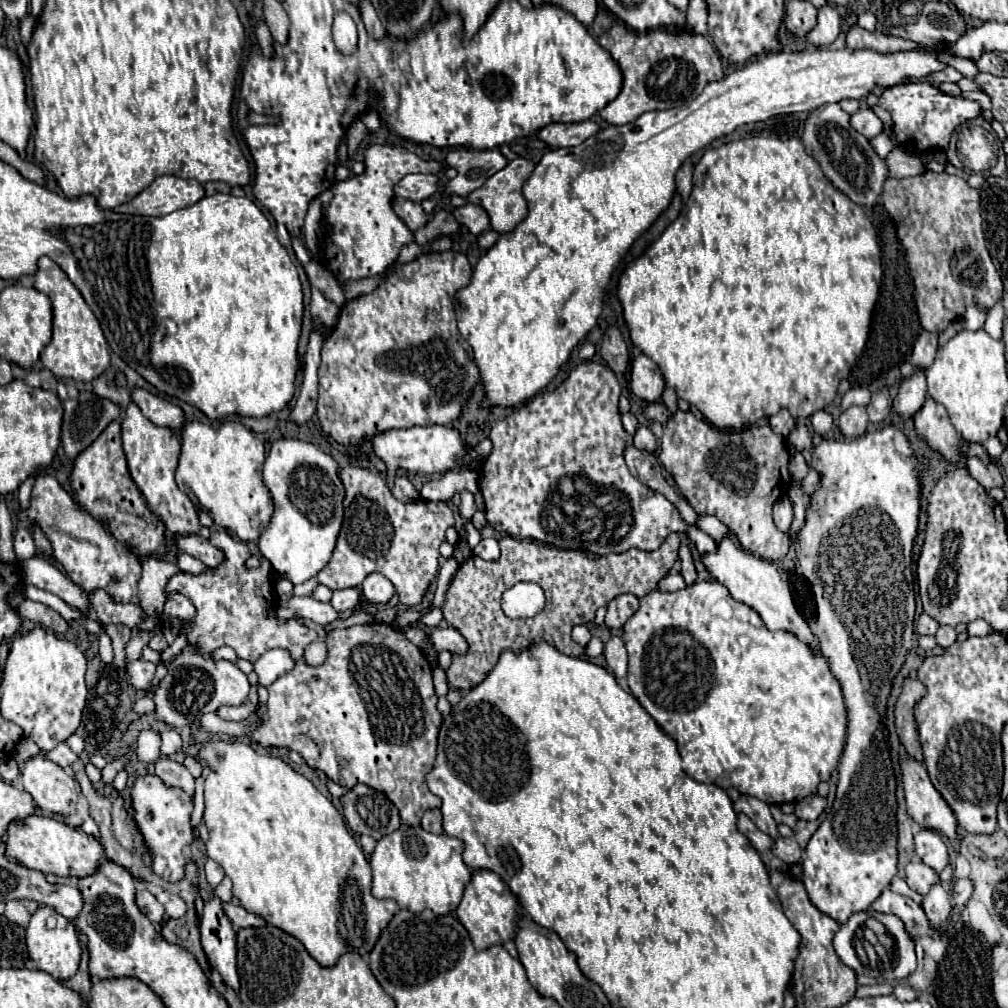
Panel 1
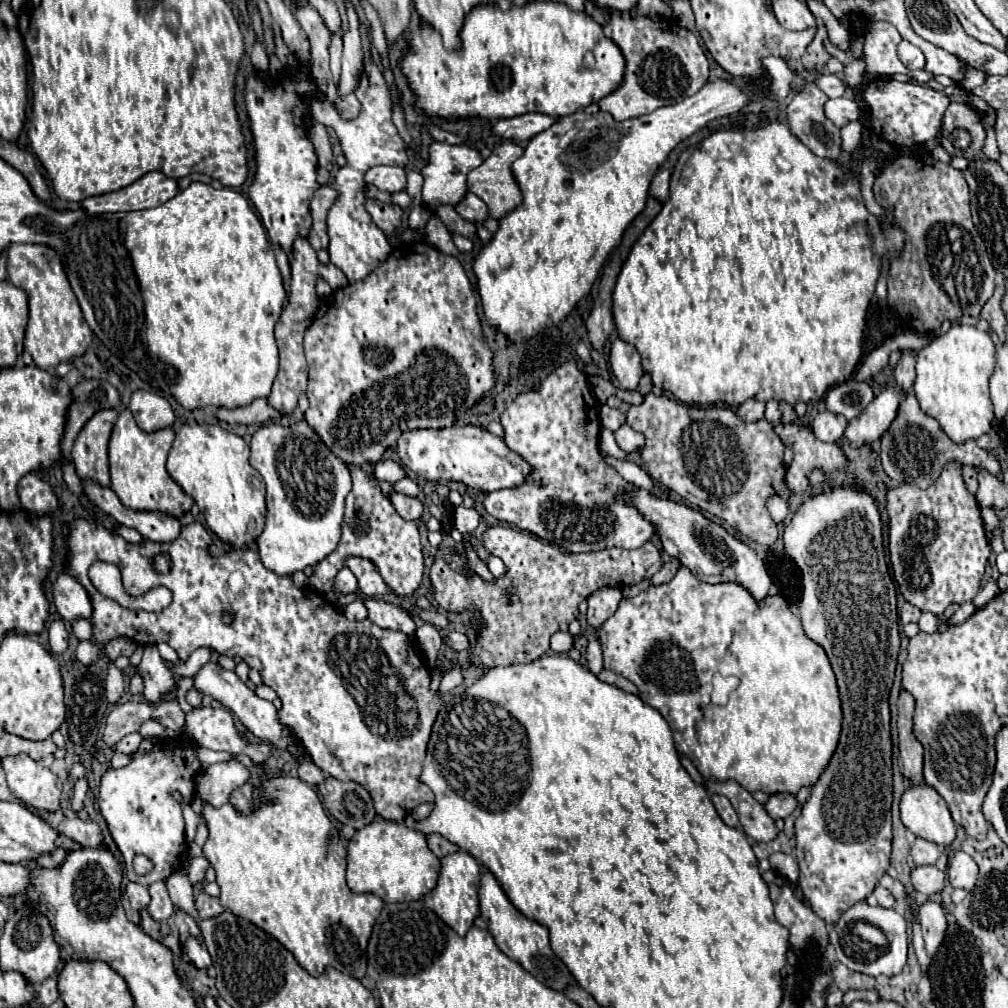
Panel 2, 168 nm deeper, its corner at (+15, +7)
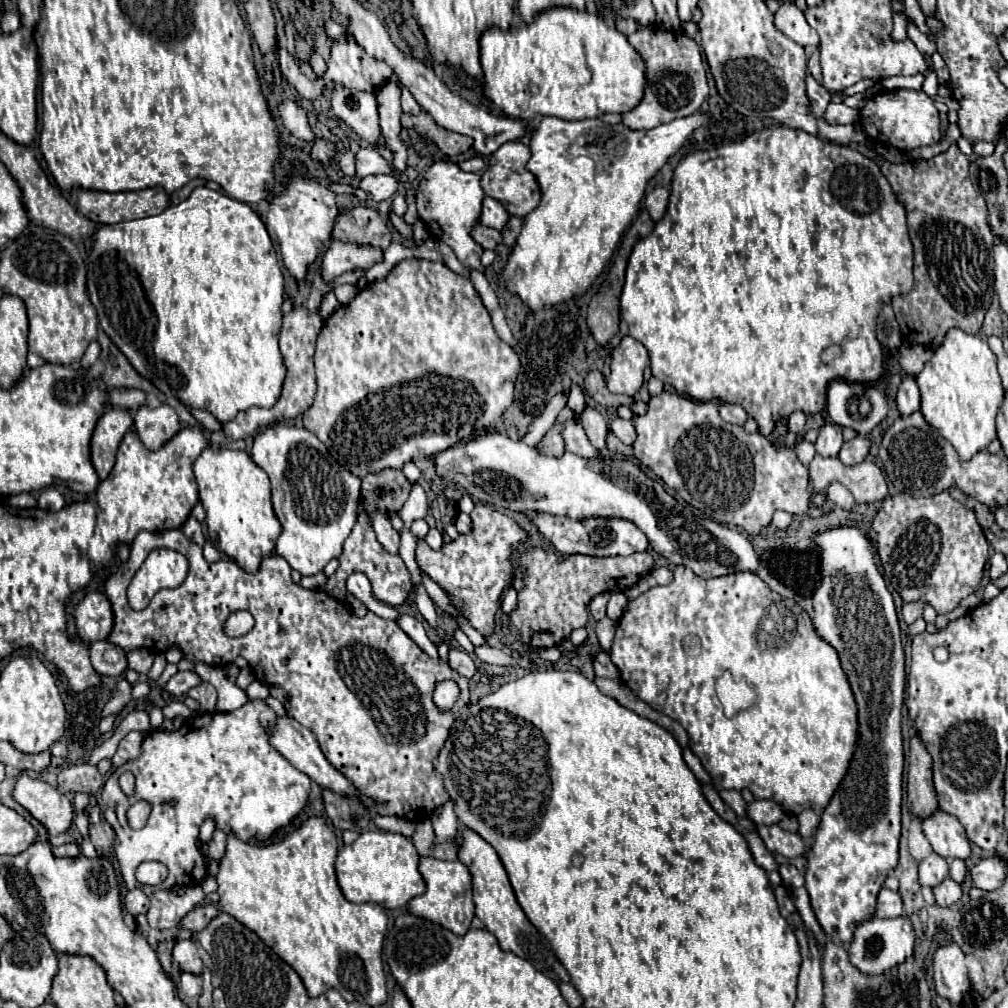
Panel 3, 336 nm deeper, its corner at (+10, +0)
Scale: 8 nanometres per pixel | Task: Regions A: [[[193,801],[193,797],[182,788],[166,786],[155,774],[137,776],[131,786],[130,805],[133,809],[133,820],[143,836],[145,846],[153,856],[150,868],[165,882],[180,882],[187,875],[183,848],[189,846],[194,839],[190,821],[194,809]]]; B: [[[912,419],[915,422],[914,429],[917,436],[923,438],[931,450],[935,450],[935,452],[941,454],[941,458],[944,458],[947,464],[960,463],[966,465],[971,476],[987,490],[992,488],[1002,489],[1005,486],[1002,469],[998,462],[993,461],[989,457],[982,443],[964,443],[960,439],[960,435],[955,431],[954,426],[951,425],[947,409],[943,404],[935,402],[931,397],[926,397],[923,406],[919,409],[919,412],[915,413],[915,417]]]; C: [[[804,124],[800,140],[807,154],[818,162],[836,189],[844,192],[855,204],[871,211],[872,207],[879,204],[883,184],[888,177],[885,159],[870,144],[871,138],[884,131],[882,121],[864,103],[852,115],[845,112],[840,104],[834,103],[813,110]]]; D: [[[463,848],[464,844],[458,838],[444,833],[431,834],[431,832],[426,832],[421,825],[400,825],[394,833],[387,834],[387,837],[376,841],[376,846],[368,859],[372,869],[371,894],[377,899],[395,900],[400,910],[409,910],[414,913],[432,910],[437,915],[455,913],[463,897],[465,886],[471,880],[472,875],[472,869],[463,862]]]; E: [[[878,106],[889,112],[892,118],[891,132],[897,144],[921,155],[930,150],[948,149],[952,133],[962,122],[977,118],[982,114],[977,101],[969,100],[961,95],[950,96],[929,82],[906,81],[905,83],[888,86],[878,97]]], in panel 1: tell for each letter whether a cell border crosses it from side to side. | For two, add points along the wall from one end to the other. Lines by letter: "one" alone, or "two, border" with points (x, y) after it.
A: one
B: two, border (992, 460), (986, 462), (980, 457), (971, 455), (963, 463)
C: two, border (850, 115), (849, 122), (869, 139)
D: one
E: one

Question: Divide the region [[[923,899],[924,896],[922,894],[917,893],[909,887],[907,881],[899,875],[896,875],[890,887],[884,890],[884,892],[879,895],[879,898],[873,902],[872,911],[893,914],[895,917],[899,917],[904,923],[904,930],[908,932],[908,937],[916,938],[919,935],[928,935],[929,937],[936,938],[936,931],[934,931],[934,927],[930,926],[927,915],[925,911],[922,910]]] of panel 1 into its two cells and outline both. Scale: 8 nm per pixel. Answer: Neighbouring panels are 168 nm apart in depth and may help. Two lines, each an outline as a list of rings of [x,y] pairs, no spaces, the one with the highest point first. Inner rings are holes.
[[[896,875],[896,877],[891,882],[889,888],[892,890],[892,892],[895,892],[896,894],[906,896],[906,898],[912,898],[917,905],[922,906],[924,896],[922,894],[917,893],[915,890],[909,887],[907,881],[905,881],[899,875]]]
[[[890,888],[884,890],[873,902],[872,911],[899,917],[904,923],[904,930],[908,932],[908,937],[916,938],[919,935],[937,937],[934,927],[930,926],[927,915],[922,910],[922,906],[917,905],[912,898],[892,892]]]

